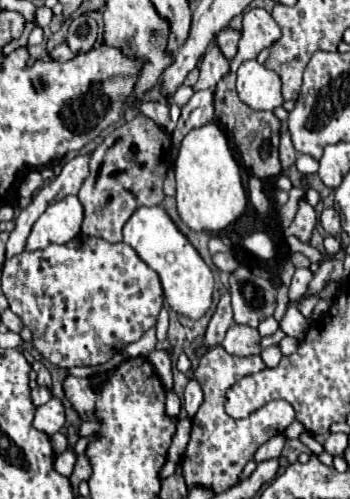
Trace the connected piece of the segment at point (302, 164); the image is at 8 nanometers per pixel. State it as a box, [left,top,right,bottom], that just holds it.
[295,154,319,174]

